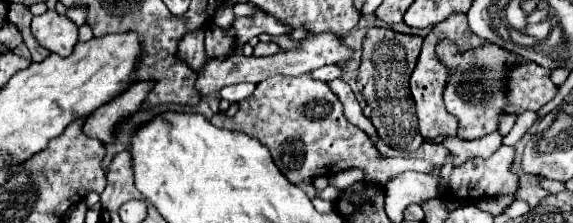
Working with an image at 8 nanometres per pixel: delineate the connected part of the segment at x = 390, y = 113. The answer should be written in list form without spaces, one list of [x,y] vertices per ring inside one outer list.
[[[370,28],[362,40],[362,64],[358,68],[358,88],[372,106],[372,124],[378,136],[394,150],[416,152],[424,138],[418,132],[418,118],[414,100],[410,96],[408,80],[416,66],[422,48],[422,36],[400,34],[390,28]]]

